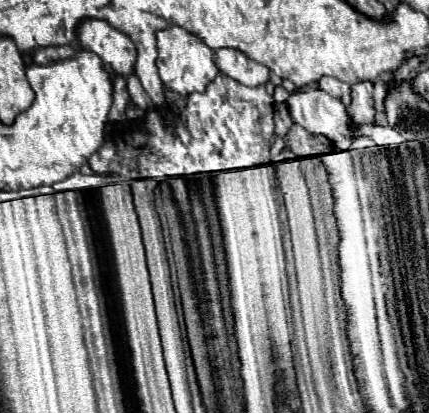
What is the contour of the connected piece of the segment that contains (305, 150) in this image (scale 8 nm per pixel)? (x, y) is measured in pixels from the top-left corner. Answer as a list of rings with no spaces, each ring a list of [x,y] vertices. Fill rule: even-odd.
[[[291,125],[289,133],[285,135],[285,147],[295,153],[295,157],[315,157],[335,151],[335,145],[327,137],[309,133],[299,125]]]

